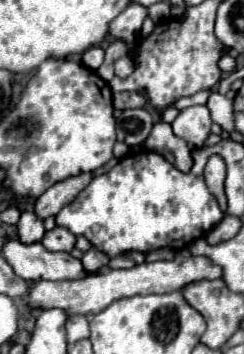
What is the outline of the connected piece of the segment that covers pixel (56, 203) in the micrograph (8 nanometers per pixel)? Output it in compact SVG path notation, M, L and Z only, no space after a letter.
M83 172L79 176L71 176L65 178L57 184L53 184L47 192L41 194L41 198L37 198L35 202L35 214L39 218L47 218L47 216L55 216L63 206L67 206L69 202L73 202L73 198L77 198L77 194L89 186L89 182L93 180L91 172Z

